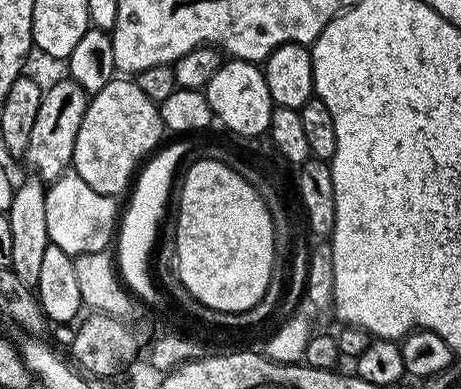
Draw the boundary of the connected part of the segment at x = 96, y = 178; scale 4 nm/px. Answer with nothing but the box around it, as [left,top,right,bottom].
[73,79,165,198]

